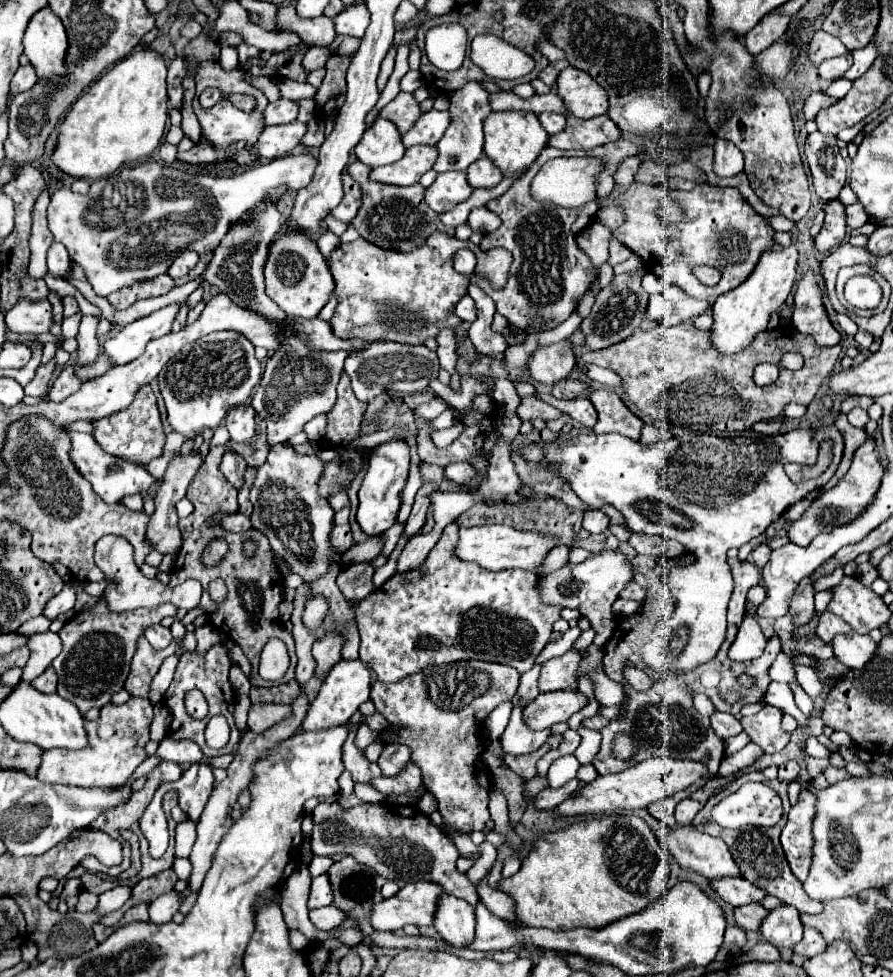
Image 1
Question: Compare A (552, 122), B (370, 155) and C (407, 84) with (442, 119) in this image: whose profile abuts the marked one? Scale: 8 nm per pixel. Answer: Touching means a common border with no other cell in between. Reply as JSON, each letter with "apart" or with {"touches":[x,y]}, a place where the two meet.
{"A":"apart","B":{"touches":[402,142]},"C":"apart"}

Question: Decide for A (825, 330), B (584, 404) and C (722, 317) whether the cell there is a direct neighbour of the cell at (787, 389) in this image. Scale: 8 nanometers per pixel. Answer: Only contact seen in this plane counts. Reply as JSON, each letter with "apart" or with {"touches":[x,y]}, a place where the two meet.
{"A":{"touches":[811,337]},"B":"apart","C":{"touches":[734,353]}}

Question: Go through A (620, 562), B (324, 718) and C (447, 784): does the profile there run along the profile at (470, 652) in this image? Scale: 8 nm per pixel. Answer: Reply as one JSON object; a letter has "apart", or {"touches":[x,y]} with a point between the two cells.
{"A":{"touches":[540,596]},"B":{"touches":[370,666]},"C":{"touches":[450,663]}}

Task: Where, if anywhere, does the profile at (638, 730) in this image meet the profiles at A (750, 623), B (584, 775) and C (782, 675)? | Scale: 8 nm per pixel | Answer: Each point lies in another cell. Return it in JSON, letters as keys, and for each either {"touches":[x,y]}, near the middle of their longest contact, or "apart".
{"A":{"touches":[733,642]},"B":{"touches":[595,768]},"C":{"touches":[771,664]}}

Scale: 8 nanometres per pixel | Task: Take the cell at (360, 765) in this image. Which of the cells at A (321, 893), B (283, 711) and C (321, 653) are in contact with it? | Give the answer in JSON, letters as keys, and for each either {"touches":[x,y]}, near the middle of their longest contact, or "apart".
{"A":"apart","B":"apart","C":"apart"}

